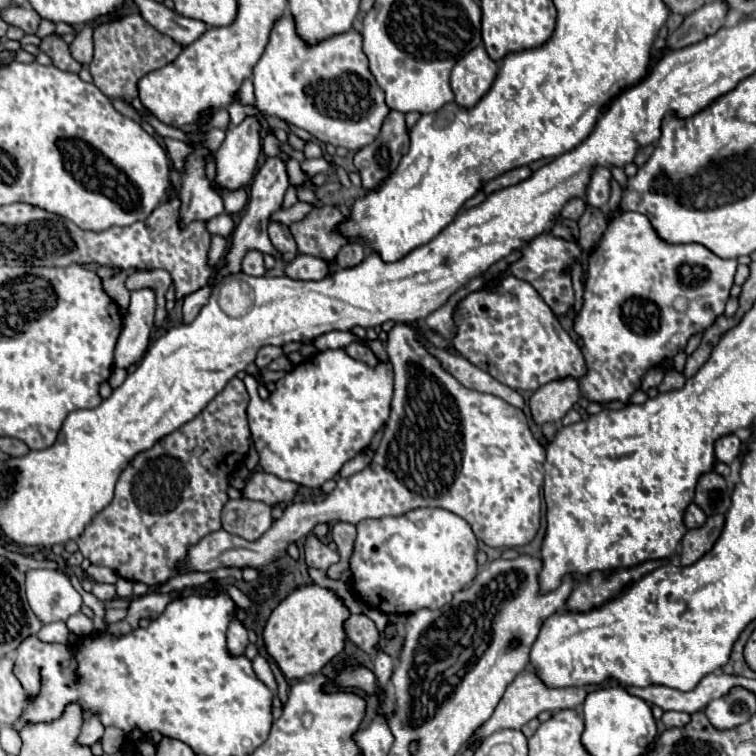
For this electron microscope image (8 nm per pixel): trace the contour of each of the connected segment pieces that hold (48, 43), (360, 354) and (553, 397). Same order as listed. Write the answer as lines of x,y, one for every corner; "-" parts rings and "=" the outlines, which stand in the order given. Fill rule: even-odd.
57,33
47,35
45,39
41,39
39,49
51,57
51,61
53,61
53,65
55,65
57,69
71,71
71,73
79,73
79,71
81,71
81,63
77,63
77,61
71,57
69,45
61,39
61,35
57,35
=
351,343
347,349
345,349
353,359
357,359
357,361
363,361
363,363
367,363
367,365
371,365
371,367
375,367
377,365
377,357
373,355
373,351
369,349
369,347
365,347
363,343
=
573,379
551,381
549,385
543,385
529,399
533,423
537,425
559,423
563,415
577,403
579,397
581,397
579,383

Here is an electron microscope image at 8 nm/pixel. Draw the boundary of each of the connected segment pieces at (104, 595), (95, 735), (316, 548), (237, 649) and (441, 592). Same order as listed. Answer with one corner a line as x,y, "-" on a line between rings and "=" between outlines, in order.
95,583
93,585
93,595
99,597
101,601
111,601
117,595
115,585
111,585
111,583
=
85,717
85,723
81,727
81,733
77,737
77,745
93,747
103,737
103,725
97,721
97,717
=
309,537
305,543
305,559
309,567
327,569
333,563
339,563
339,553
323,545
317,537
=
233,609
231,613
231,623
227,629
227,645
231,653
243,653
247,647
249,639
247,639
247,629
243,625
243,621
237,617
237,609
=
415,509
405,517
381,517
365,519
357,523
357,539
351,557
353,589
365,601
365,605
383,613
415,613
417,609
439,609
447,605
453,595
469,585
477,573
475,555
477,539
461,517
445,509

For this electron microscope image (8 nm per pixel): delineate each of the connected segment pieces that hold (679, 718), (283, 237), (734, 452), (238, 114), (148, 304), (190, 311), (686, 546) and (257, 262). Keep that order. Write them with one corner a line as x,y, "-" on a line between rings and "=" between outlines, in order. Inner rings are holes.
665,711
663,713
663,717
661,717
661,721
665,723
665,727
685,727
689,721
691,721
691,717
687,715
687,713
677,713
677,711
=
269,221
269,237
271,243
279,253
283,253
283,261
289,263
291,259
297,257
297,245
293,241
293,235
289,233
289,227
279,223
279,221
=
725,435
715,443
715,455
721,463
731,465
741,453
741,441
737,435
=
237,97
237,101
233,103
233,105
229,105
229,125
239,125
247,115
253,115
253,113
257,113
251,105
241,105
239,103
239,97
=
151,289
131,291
129,313
123,319
123,329
115,345
115,367
127,369
139,363
149,347
149,335
153,327
155,293
=
207,285
205,289
199,289
197,293
193,293
193,297
185,297
185,301
183,301
183,321
193,321
193,317
201,311
205,301
209,299
209,293
211,293
211,285
=
723,515
707,517
707,523
701,529
691,529
681,541
681,565
693,565
699,561
717,541
723,529
=
247,251
245,257
243,257
243,263
241,263
241,271
247,273
247,275
255,275
255,277
261,277
265,275
265,265
263,265
263,253
261,251

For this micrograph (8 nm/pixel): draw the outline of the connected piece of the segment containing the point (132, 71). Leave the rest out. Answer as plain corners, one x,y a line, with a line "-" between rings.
125,15
121,21
107,21
95,27
95,55
89,65
93,83
111,99
131,103
137,95
137,83
147,73
173,63
185,47
159,33
141,15

